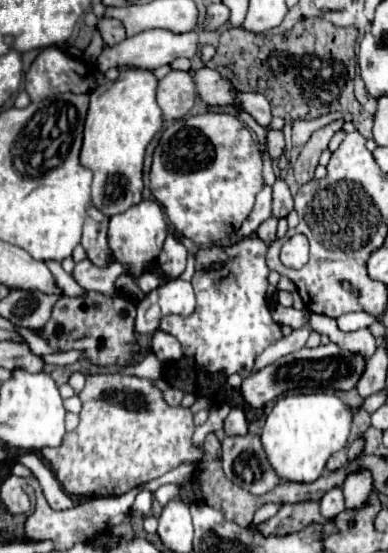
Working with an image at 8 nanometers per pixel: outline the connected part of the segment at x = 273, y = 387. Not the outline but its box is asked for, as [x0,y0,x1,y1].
[241,343,365,409]

